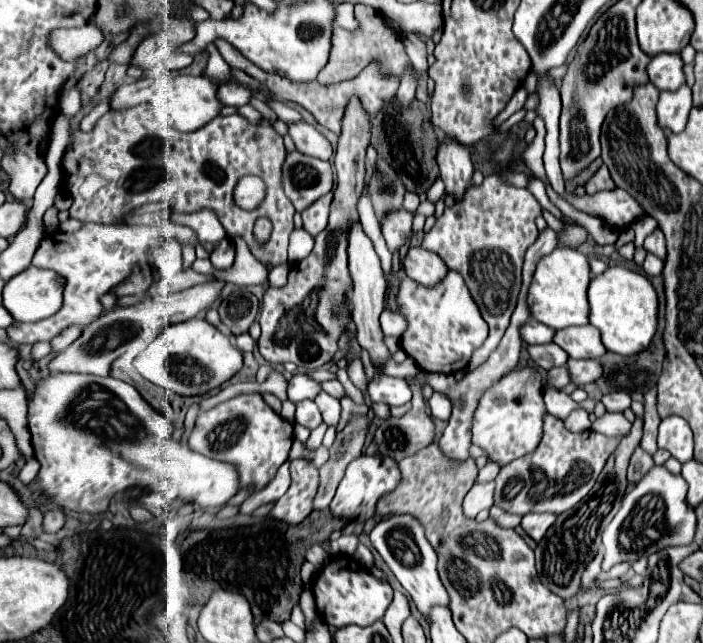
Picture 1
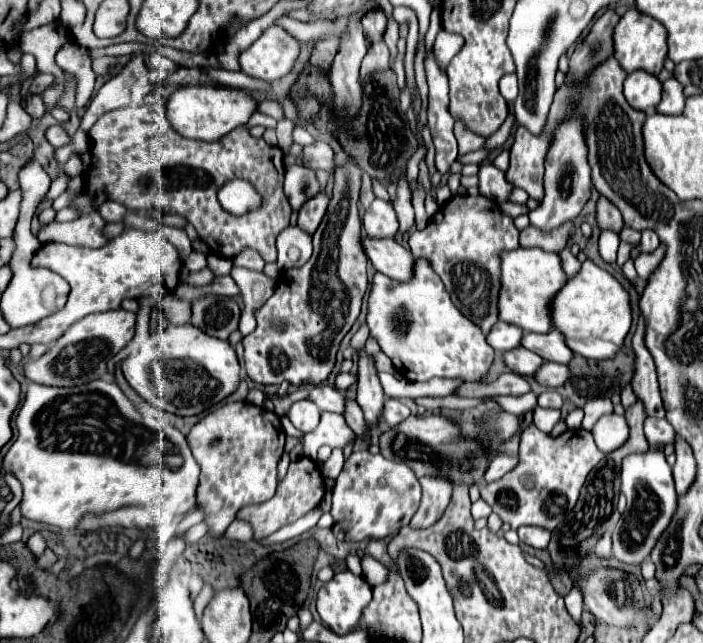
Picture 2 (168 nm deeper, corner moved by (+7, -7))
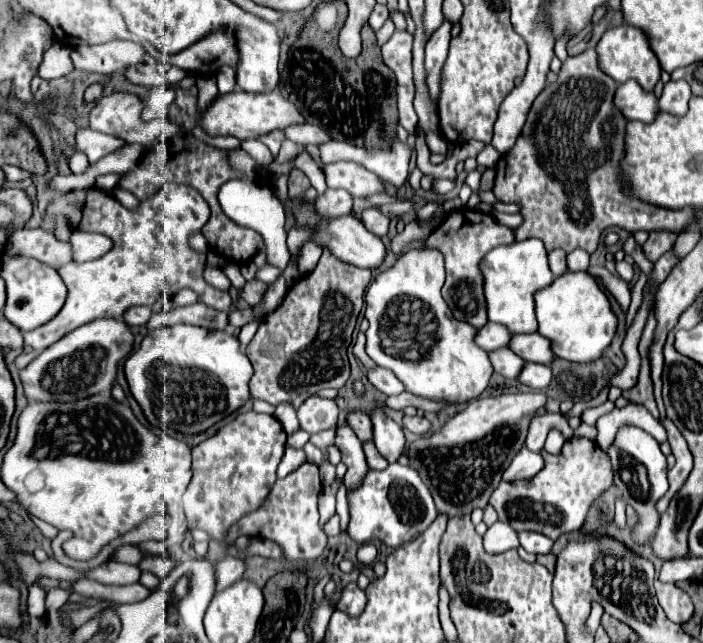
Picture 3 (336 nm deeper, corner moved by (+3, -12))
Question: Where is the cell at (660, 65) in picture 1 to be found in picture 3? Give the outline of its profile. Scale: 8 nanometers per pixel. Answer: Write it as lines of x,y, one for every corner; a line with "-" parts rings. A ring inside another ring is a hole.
628,80
618,86
614,104
622,110
628,120
650,122
658,116
658,98
654,92
644,92
638,88
636,80

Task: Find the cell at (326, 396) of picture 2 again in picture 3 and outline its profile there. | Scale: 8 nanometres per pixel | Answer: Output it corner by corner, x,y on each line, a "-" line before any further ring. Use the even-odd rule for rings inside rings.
348,412
346,422
356,432
356,436
360,440
370,440
372,438
372,424
370,424
368,414
364,414
364,412

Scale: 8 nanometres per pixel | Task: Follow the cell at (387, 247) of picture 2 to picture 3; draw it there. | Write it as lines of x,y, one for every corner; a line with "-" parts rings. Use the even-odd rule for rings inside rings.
300,198
294,206
294,212
296,212
296,224
306,224
310,226
312,230
316,230
316,236
314,240
320,244
320,246
328,246
332,250
332,254
348,264
354,264
354,266
360,266
360,268
380,268
384,258
386,258
386,246
382,244
382,240
378,236
372,236
372,232
368,232
364,228
364,224
360,224
360,218
354,218
354,216
340,216
332,222
326,222
326,220
320,220
314,212
314,206
308,206
308,204
302,204

